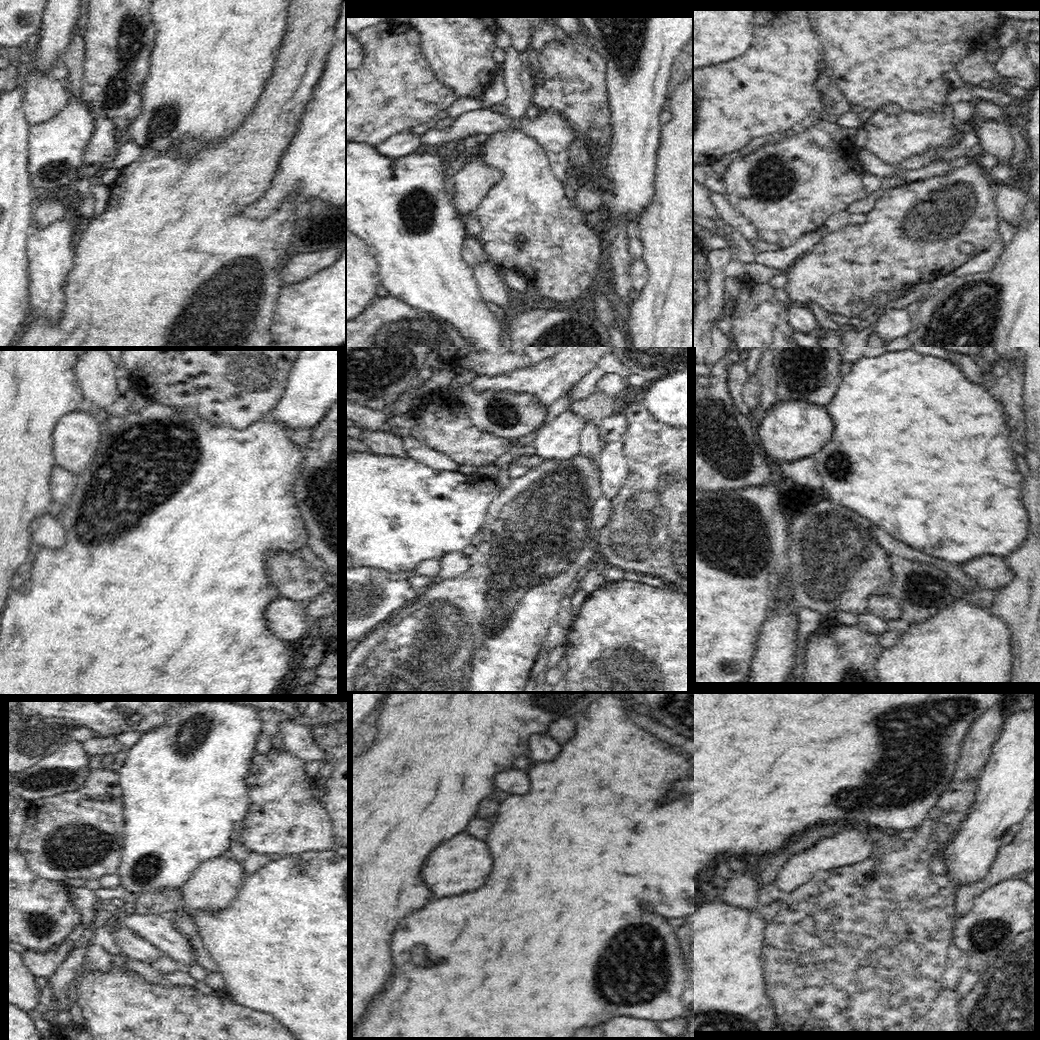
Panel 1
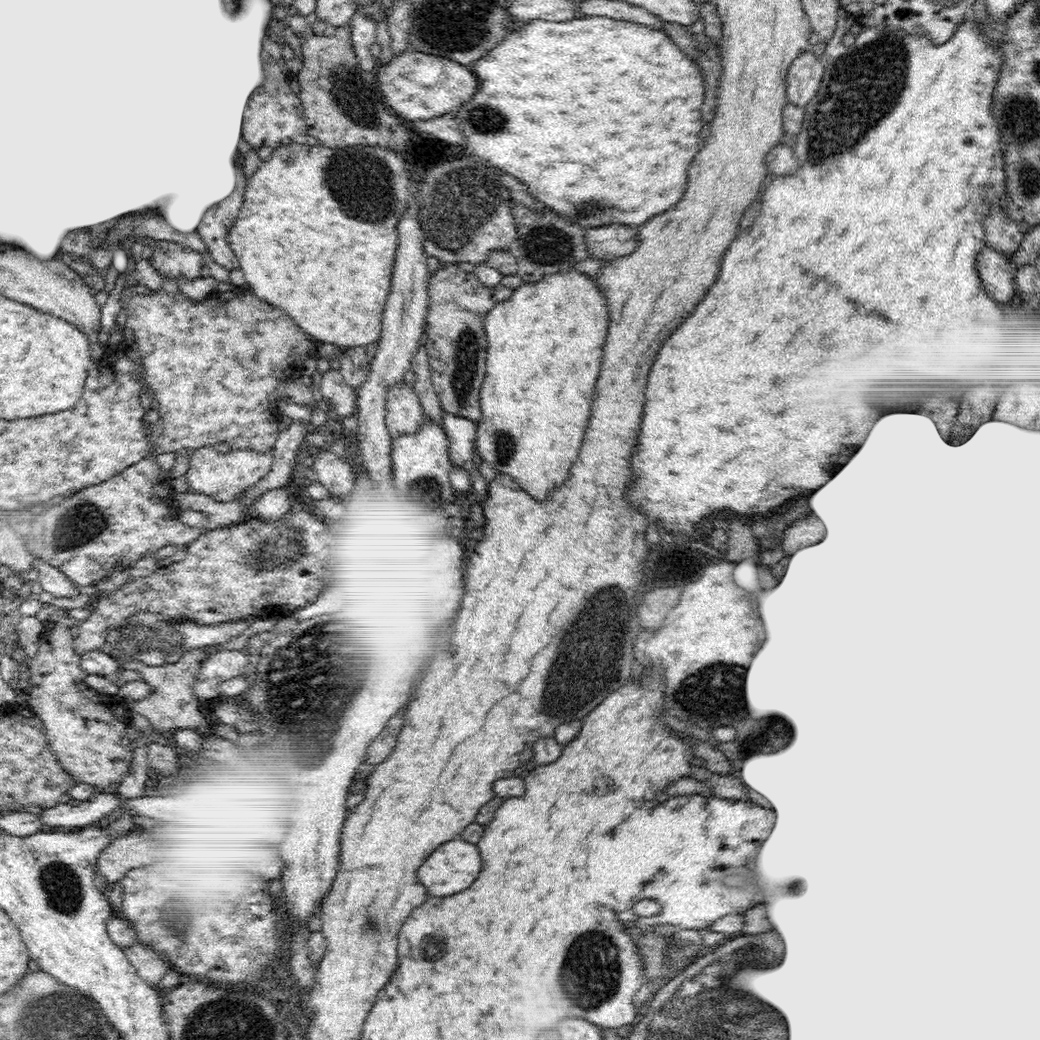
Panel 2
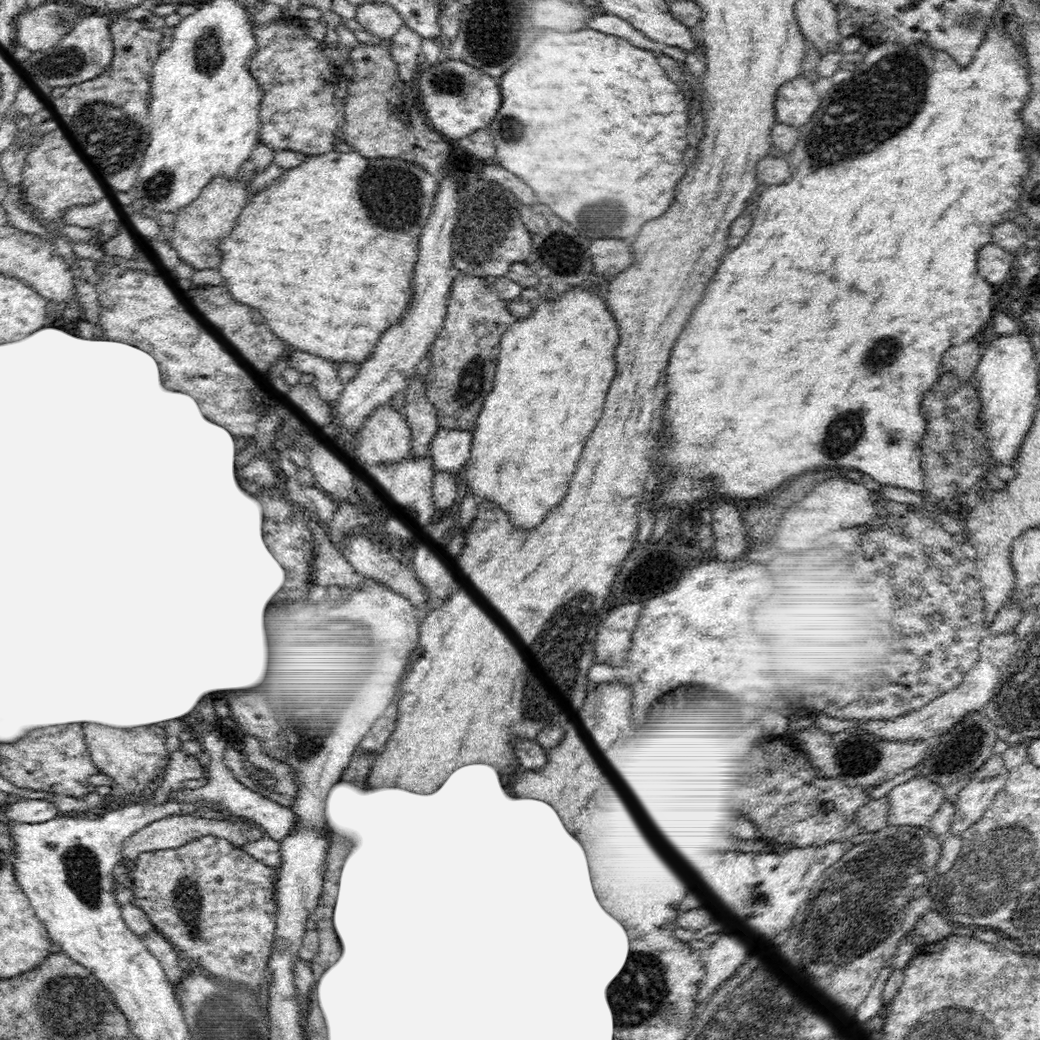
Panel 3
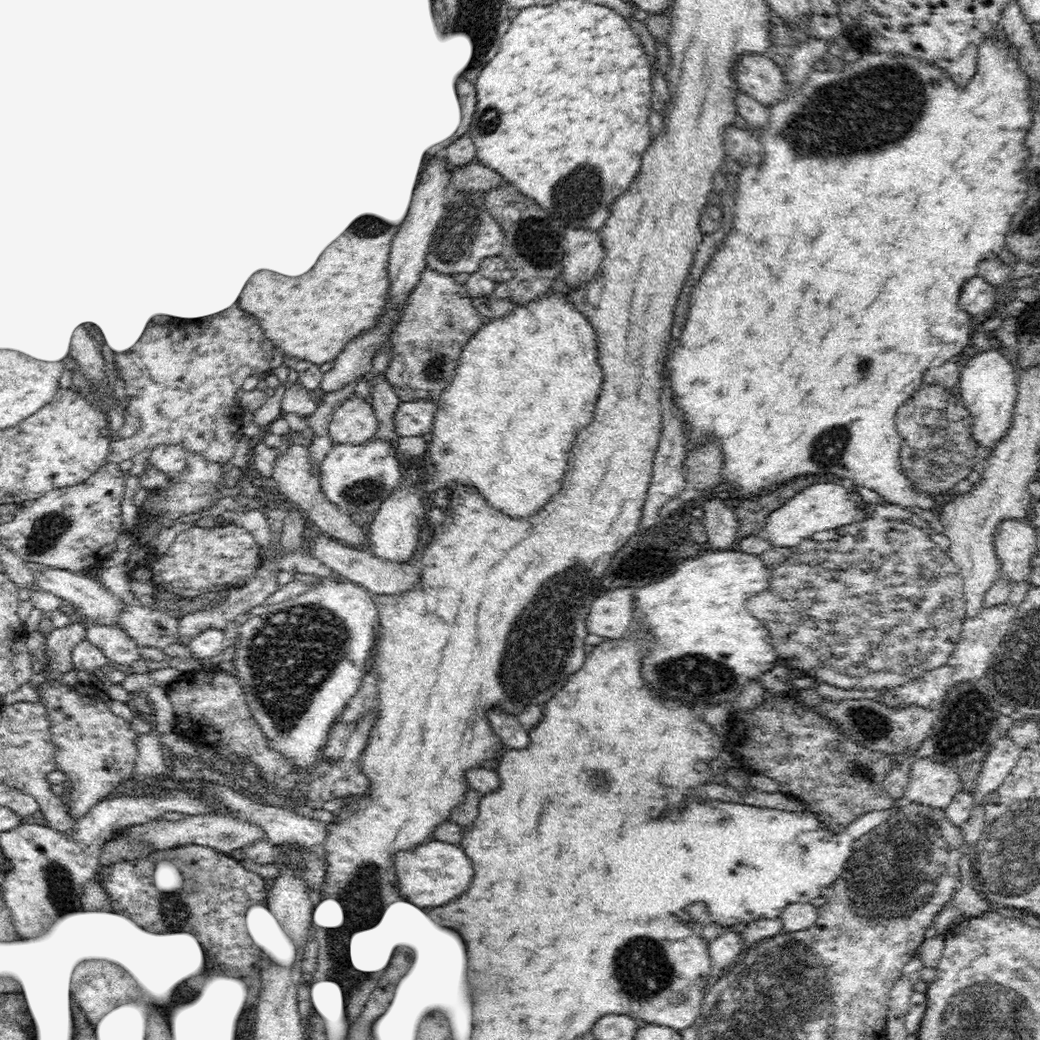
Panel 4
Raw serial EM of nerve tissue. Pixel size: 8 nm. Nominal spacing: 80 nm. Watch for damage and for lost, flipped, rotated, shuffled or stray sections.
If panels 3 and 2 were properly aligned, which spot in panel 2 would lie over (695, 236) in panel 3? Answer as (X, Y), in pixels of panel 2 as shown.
(697, 230)

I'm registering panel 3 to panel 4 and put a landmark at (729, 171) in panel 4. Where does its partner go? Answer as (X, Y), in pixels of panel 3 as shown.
(754, 189)

